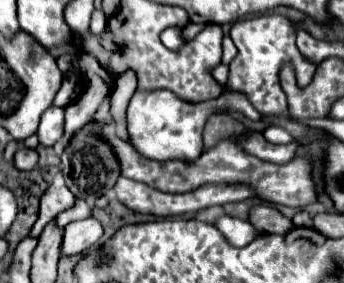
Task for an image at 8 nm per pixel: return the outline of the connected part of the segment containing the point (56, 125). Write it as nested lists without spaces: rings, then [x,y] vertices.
[[[51,106],[43,112],[37,136],[43,146],[53,146],[63,136],[63,108]]]

